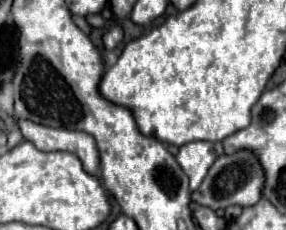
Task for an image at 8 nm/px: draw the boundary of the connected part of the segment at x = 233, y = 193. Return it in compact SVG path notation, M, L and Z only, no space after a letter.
M240 149L232 155L220 155L214 165L208 169L208 175L202 181L202 193L192 193L192 199L198 205L210 207L210 209L226 209L230 205L240 205L240 207L250 207L256 205L262 197L262 185L266 181L266 173L262 169L262 163L258 161L258 155L250 149Z

